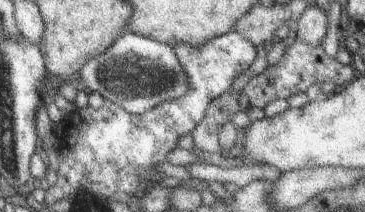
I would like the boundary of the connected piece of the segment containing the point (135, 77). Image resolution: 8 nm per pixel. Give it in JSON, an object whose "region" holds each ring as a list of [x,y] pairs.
{"region":[[[123,31],[103,52],[87,60],[77,72],[79,88],[98,92],[105,101],[118,104],[125,112],[142,113],[155,105],[181,96],[188,80],[173,49],[166,44]]]}

